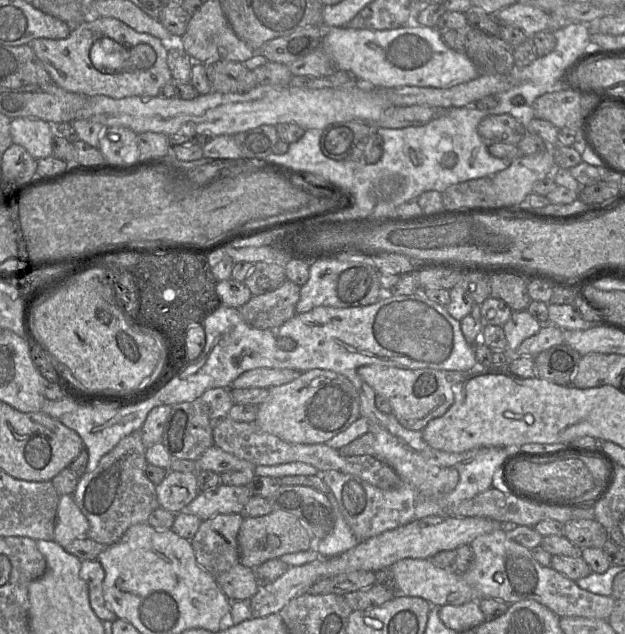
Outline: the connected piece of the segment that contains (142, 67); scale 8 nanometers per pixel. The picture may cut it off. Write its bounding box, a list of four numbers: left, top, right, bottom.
[29,17,173,97]

